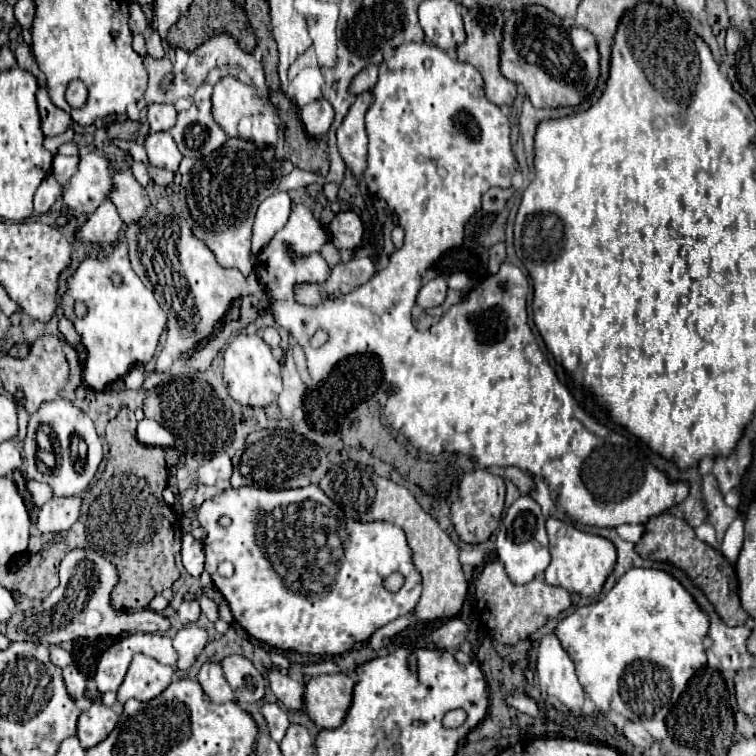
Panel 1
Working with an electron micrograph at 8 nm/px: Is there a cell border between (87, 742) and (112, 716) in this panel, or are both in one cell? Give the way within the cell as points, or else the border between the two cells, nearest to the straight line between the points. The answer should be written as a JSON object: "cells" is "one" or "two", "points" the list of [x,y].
{"cells":"one","points":[[91,740],[104,716]]}

